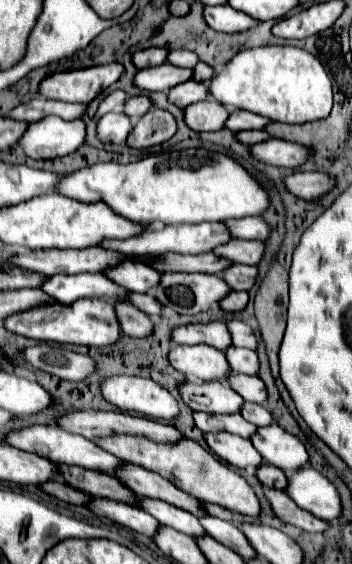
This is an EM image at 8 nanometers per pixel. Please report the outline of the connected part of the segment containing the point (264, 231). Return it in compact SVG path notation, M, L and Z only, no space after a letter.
M245 216L241 220L223 220L229 234L233 238L247 238L247 240L265 240L269 234L267 224L259 216Z

